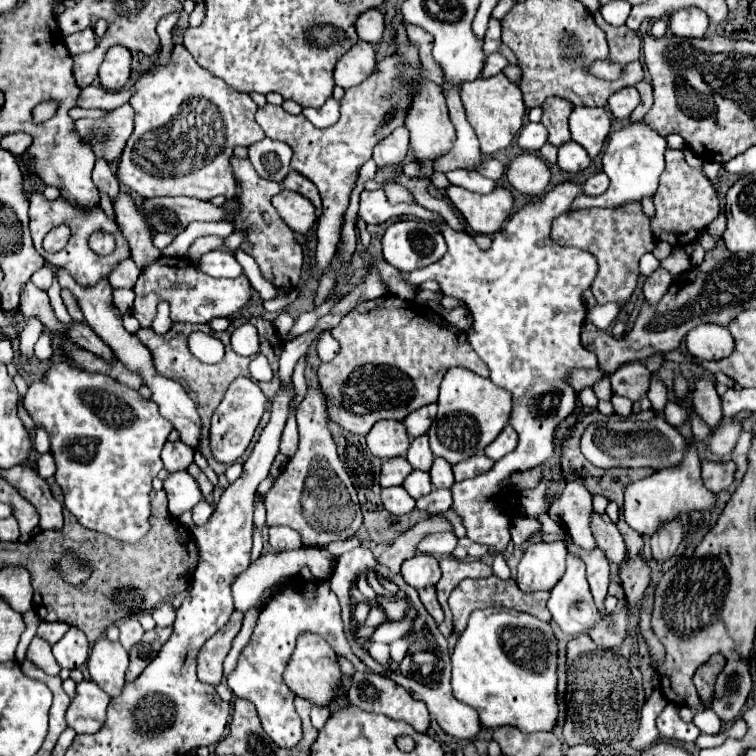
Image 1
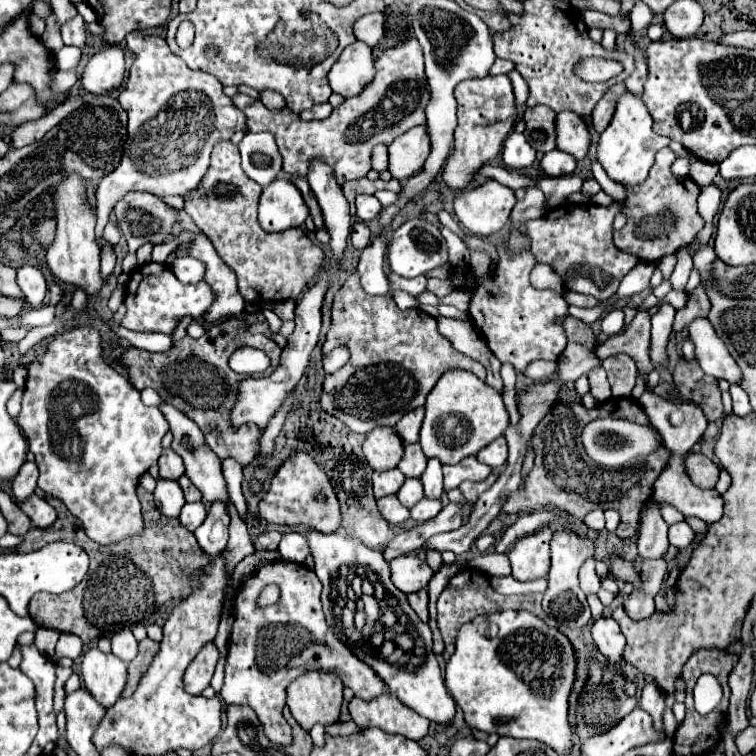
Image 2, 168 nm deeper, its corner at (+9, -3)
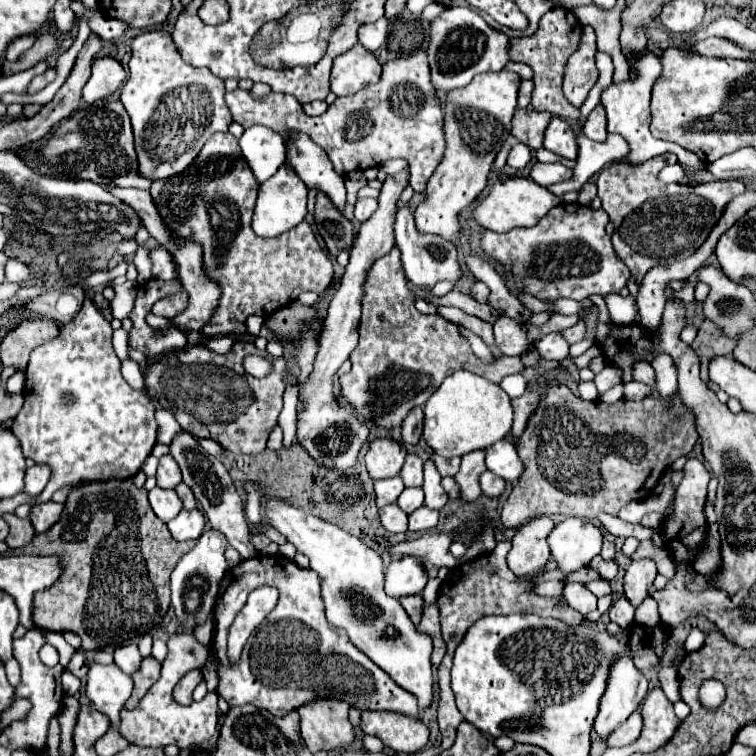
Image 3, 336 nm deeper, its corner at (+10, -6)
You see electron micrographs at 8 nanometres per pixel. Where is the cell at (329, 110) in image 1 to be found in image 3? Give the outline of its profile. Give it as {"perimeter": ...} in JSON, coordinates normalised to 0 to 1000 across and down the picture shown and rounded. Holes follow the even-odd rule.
{"perimeter":[[[415,132],[415,135],[402,138],[399,143],[402,143],[402,148],[405,148],[407,153],[423,153],[423,151],[429,151],[429,148],[431,148],[434,138],[431,138],[431,135],[426,135],[426,132]]]}

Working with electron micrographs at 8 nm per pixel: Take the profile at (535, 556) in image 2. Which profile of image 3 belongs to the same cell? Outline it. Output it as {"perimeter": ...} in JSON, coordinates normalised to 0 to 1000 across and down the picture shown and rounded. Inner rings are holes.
{"perimeter":[[[725,683],[706,685],[693,693],[677,712],[677,728],[672,730],[672,751],[683,762],[696,762],[714,754],[728,741],[725,706],[733,698],[733,688]]]}

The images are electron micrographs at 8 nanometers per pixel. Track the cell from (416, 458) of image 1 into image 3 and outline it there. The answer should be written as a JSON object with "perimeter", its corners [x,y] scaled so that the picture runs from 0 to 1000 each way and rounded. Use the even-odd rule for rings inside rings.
{"perimeter":[[[540,601],[537,611],[529,622],[529,632],[534,643],[558,643],[558,608],[550,601]]]}

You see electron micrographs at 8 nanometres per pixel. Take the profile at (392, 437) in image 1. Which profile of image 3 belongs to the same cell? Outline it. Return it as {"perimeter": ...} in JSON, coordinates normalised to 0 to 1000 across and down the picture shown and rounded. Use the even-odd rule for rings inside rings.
{"perimeter":[[[500,579],[500,582],[489,585],[489,593],[484,598],[487,627],[495,635],[526,630],[537,601],[540,601],[537,593],[519,579]]]}

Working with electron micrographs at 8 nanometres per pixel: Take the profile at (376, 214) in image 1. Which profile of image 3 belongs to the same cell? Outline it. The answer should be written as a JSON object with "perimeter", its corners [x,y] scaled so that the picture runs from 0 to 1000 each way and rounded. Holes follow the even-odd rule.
{"perimeter":[[[481,262],[481,265],[474,265],[474,267],[471,267],[468,286],[471,286],[471,291],[484,294],[484,291],[495,283],[495,278],[497,278],[497,275],[500,275],[497,262]]]}

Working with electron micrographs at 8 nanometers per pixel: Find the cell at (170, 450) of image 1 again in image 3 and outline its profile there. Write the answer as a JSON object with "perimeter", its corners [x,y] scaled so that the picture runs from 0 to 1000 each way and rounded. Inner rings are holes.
{"perimeter":[[[220,601],[220,603],[212,606],[206,635],[209,635],[209,643],[212,646],[233,646],[241,638],[238,619],[235,619],[233,608],[225,601]]]}

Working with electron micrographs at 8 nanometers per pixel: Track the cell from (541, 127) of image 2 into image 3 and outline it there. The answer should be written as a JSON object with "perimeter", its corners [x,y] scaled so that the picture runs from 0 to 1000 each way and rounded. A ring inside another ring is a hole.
{"perimeter":[[[685,143],[680,148],[680,159],[677,159],[677,180],[696,190],[698,196],[709,198],[717,193],[717,183],[720,183],[720,172],[728,161],[730,151],[728,148],[709,148],[704,143]]]}

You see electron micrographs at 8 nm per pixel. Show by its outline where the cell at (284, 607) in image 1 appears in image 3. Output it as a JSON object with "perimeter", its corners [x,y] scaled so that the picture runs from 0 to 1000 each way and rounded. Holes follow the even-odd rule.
{"perimeter":[[[339,735],[304,751],[288,780],[283,802],[286,821],[280,862],[288,873],[288,921],[304,934],[336,931],[362,947],[376,947],[413,926],[444,923],[471,939],[516,939],[553,950],[550,921],[529,910],[508,886],[503,886],[481,862],[476,862],[450,831],[442,831],[429,812],[423,786],[426,765],[415,754],[402,754],[386,741],[368,735]],[[339,775],[362,775],[370,783],[365,804],[333,836],[320,876],[304,881],[299,873],[299,841],[312,812],[323,804],[328,786]]]}

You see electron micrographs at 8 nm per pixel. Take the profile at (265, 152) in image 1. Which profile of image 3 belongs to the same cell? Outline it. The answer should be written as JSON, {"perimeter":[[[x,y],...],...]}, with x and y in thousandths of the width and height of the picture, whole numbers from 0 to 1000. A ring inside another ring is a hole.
{"perimeter":[[[333,167],[317,183],[317,196],[341,241],[352,241],[378,214],[378,193],[368,175]]]}

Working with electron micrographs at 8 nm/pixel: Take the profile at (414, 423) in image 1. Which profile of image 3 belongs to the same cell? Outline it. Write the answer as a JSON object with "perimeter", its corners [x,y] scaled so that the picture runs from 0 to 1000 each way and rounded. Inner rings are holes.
{"perimeter":[[[545,540],[542,548],[537,550],[537,556],[532,558],[532,569],[529,569],[529,577],[537,587],[553,587],[556,585],[558,556],[561,556],[558,540]]]}

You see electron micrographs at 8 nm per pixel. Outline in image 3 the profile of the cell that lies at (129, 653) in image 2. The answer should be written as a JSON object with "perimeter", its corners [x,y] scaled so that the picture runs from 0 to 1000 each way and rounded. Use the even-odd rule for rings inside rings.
{"perimeter":[[[164,852],[164,854],[153,857],[153,862],[151,862],[151,876],[153,876],[153,881],[156,881],[164,892],[175,894],[175,892],[185,884],[185,876],[188,876],[188,868],[185,868],[185,862],[183,862],[183,854],[180,854],[180,852]]]}

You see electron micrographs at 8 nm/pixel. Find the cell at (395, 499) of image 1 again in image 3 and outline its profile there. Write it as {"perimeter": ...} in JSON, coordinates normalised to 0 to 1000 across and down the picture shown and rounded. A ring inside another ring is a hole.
{"perimeter":[[[524,667],[508,669],[503,675],[503,690],[519,706],[526,706],[526,704],[537,704],[540,701],[540,683]]]}

